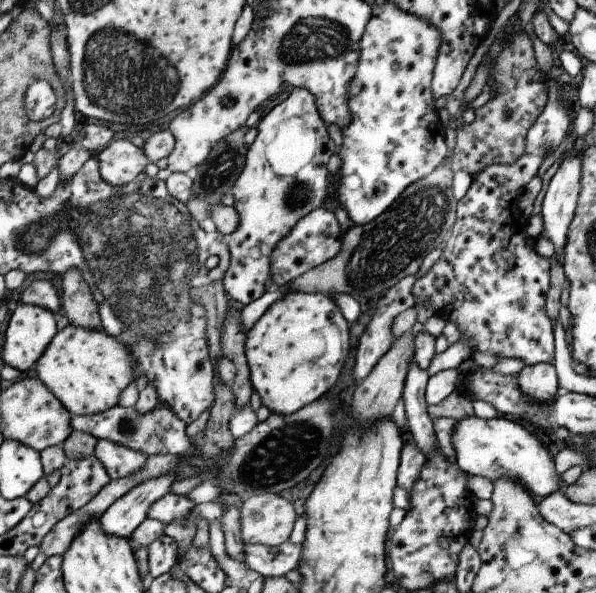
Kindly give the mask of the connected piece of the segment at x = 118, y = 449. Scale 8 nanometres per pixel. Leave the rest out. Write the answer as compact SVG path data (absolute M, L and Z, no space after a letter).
M98 439L94 455L105 467L105 471L112 480L127 479L129 475L145 469L148 455L129 449L124 445L117 445L105 439Z

